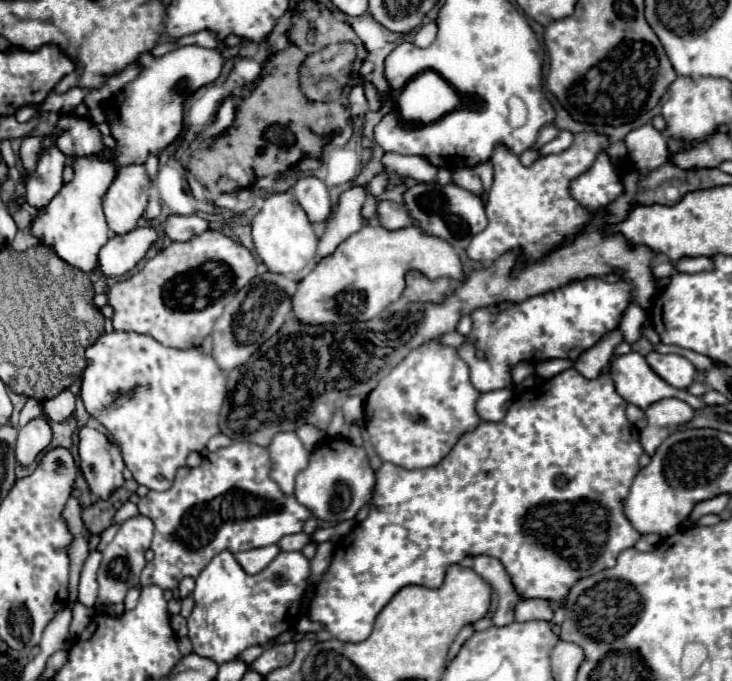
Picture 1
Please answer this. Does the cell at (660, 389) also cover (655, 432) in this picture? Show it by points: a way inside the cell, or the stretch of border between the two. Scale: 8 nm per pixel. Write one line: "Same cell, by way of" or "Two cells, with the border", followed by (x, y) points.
Two cells, with the border (644, 409), (648, 408), (651, 404), (653, 404), (653, 402), (658, 402), (663, 398), (670, 397), (675, 397), (687, 401), (694, 409)

